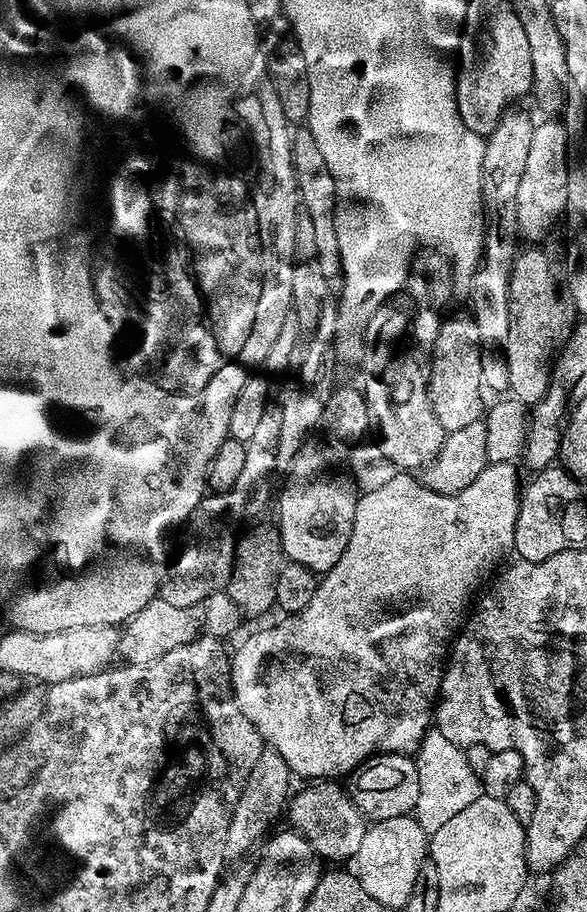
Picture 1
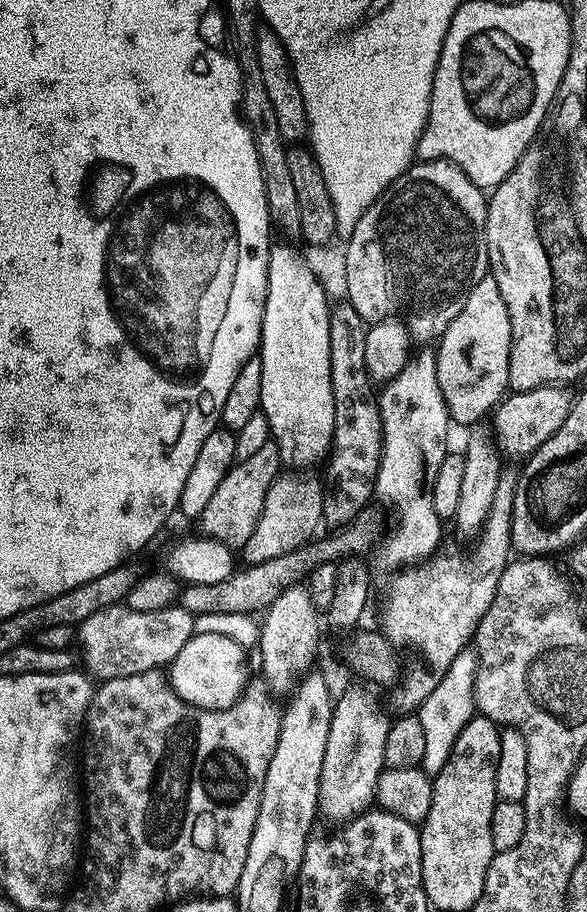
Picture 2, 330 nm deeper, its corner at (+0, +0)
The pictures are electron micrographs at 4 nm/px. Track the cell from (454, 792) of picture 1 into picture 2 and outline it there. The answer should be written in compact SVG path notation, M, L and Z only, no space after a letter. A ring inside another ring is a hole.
M468 650L460 652L446 674L440 676L436 688L423 700L418 707L416 715L425 731L425 753L420 765L425 773L435 776L442 770L457 741L458 734L465 728L475 711L475 700L473 698L473 678L476 676L476 658Z

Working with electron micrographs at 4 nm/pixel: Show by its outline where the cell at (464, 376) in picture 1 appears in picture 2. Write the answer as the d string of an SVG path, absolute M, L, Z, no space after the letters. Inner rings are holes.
M489 274L470 290L466 306L458 310L458 318L446 326L435 345L436 373L442 398L451 419L469 426L476 426L484 414L501 401L509 391L508 359L512 345L512 327L502 290Z

